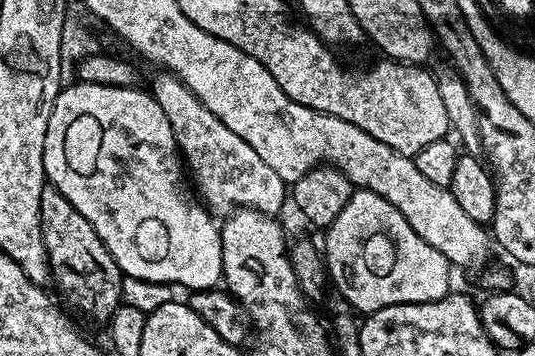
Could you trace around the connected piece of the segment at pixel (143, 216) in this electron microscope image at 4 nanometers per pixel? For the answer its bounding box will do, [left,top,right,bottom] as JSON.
[44,83,222,291]

